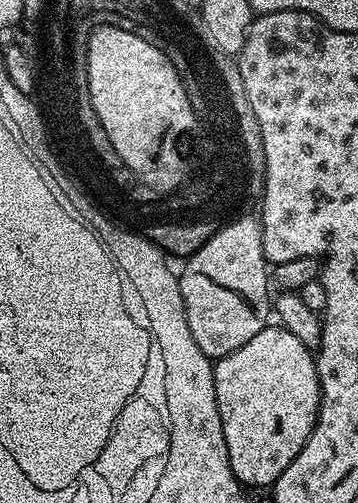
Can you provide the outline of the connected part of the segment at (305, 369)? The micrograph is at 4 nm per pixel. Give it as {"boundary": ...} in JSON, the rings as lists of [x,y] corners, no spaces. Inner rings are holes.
{"boundary":[[[272,323],[250,343],[238,347],[230,355],[219,358],[212,370],[214,395],[218,403],[218,415],[222,419],[222,435],[226,435],[226,451],[230,455],[230,467],[241,486],[264,485],[270,487],[290,467],[294,455],[302,451],[310,431],[314,431],[316,416],[320,410],[320,384],[316,374],[316,359],[313,350],[308,349],[290,331]]]}

